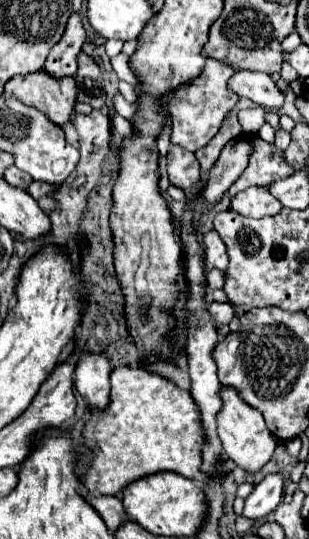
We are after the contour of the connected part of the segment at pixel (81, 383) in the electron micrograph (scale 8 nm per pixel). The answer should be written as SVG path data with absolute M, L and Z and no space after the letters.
M82 353L76 365L74 385L88 409L104 411L110 405L110 363L102 355Z

